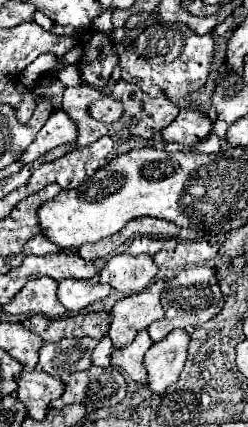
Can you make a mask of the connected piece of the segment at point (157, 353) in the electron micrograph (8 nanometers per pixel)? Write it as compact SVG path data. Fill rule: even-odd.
M184 329L168 333L164 341L154 343L144 357L144 367L148 369L148 387L154 393L166 391L172 383L178 381L180 371L186 361L190 335Z

